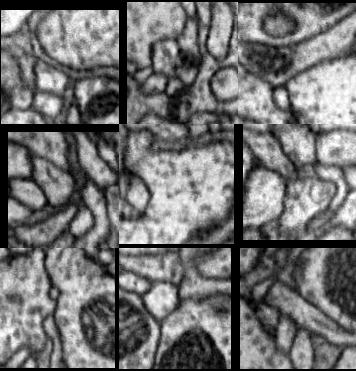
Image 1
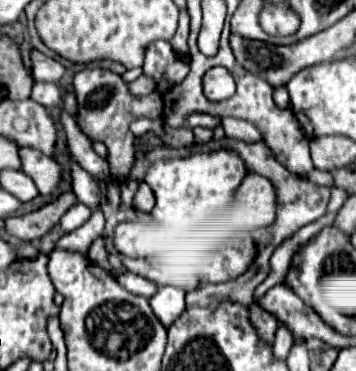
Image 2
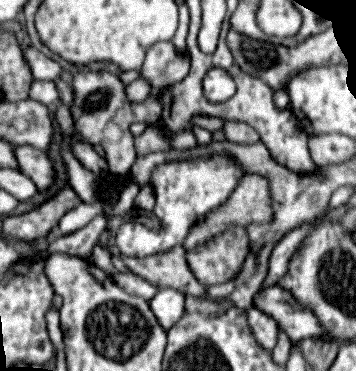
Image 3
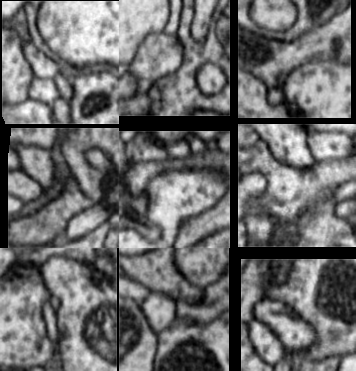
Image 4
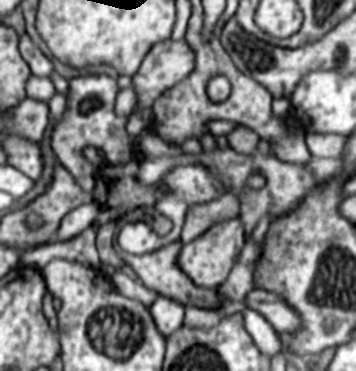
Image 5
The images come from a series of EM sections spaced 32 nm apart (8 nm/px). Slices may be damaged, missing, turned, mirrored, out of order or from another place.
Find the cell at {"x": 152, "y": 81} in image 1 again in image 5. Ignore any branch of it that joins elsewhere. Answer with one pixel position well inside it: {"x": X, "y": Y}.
{"x": 128, "y": 99}

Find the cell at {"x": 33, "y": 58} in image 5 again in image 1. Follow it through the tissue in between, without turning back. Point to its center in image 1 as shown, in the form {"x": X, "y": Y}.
{"x": 50, "y": 79}

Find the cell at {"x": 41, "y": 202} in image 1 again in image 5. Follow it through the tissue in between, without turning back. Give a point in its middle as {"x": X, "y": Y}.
{"x": 9, "y": 179}

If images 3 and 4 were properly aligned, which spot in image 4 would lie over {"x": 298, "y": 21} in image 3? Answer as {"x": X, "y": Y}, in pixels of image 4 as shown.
{"x": 292, "y": 15}

